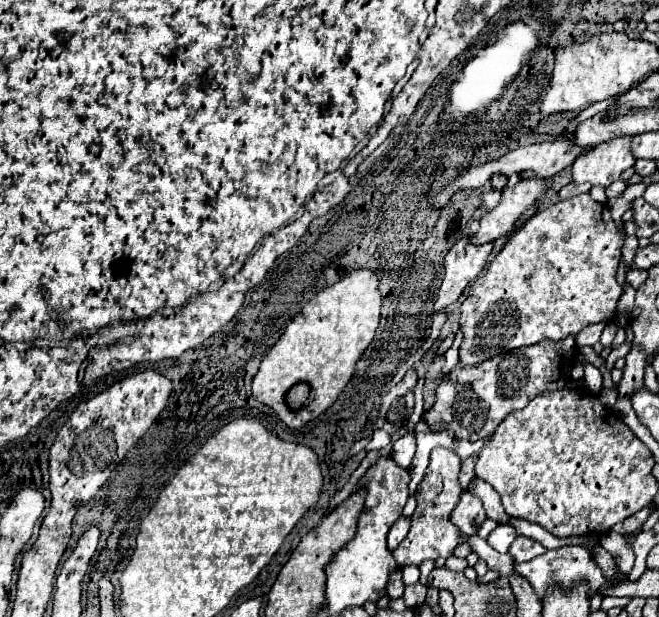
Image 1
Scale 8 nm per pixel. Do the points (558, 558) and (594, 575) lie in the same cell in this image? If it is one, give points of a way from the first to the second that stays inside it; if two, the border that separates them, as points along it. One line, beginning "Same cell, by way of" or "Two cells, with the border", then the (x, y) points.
Same cell, by way of (579, 566)

